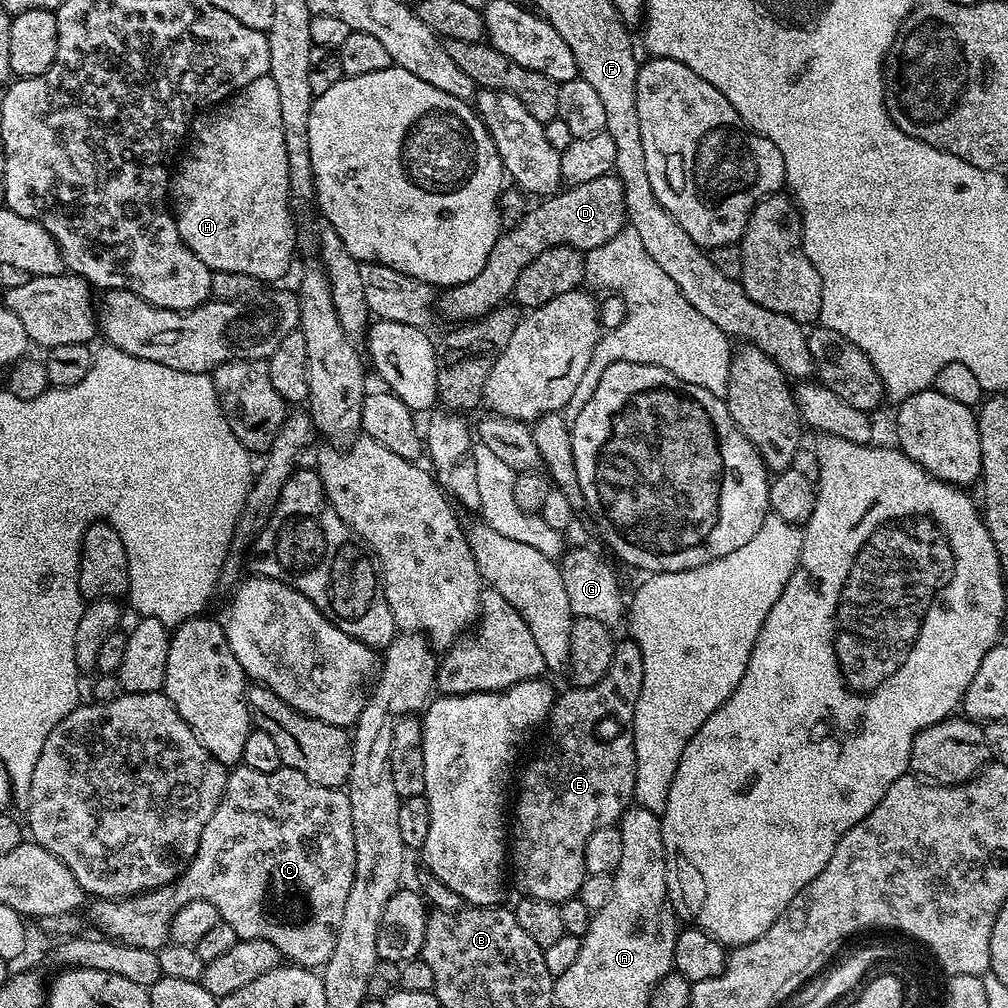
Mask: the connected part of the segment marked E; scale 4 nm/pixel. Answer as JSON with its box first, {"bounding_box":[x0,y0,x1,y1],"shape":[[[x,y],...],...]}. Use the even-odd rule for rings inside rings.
{"bounding_box":[510,638,644,904],"shape":[[[631,638],[622,639],[617,643],[616,649],[614,650],[614,658],[610,662],[610,670],[606,675],[603,676],[601,680],[598,682],[594,682],[594,686],[586,686],[585,688],[578,688],[575,686],[569,687],[569,692],[564,692],[555,697],[552,701],[552,708],[548,712],[548,718],[546,721],[546,729],[548,728],[548,733],[544,736],[544,749],[541,750],[540,756],[536,756],[532,761],[529,762],[528,765],[524,768],[524,773],[520,776],[520,789],[516,792],[516,813],[511,813],[510,816],[510,876],[516,879],[516,884],[521,888],[521,893],[524,896],[533,896],[534,898],[538,898],[539,900],[548,900],[552,904],[559,904],[562,900],[570,900],[573,899],[579,893],[580,887],[582,886],[582,882],[584,881],[584,877],[586,875],[584,871],[584,851],[586,850],[586,842],[590,842],[590,834],[594,834],[594,830],[598,830],[599,828],[611,828],[613,825],[619,821],[620,817],[624,815],[625,812],[628,811],[630,805],[633,803],[634,797],[636,795],[636,751],[634,750],[634,738],[632,737],[632,723],[634,722],[634,706],[638,702],[638,694],[642,690],[642,678],[644,677],[644,671],[642,670],[642,650],[639,646],[636,645],[635,640]]]}

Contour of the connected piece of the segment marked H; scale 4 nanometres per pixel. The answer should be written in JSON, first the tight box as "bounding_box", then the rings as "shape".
{"bounding_box":[170,75,298,282],"shape":[[[270,75],[254,78],[241,92],[197,115],[190,125],[187,144],[184,157],[183,152],[179,157],[180,165],[178,160],[170,176],[170,204],[182,242],[213,272],[234,271],[250,275],[256,282],[283,281],[280,279],[292,264],[292,252],[297,251],[298,228],[292,225],[294,217],[288,208],[286,142],[282,138],[282,109],[274,78]]]}

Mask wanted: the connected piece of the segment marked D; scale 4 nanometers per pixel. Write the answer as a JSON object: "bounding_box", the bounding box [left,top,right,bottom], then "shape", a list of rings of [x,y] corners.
{"bounding_box":[443,174,628,322],"shape":[[[614,174],[594,178],[590,182],[582,182],[565,187],[563,190],[550,195],[539,201],[537,208],[529,207],[525,216],[518,226],[508,231],[501,231],[500,236],[494,242],[490,254],[486,258],[486,266],[470,282],[456,284],[453,288],[447,289],[443,293],[444,304],[448,307],[450,315],[456,319],[456,322],[471,322],[480,319],[481,316],[491,312],[492,309],[500,307],[515,293],[518,274],[538,258],[546,250],[554,246],[570,246],[581,250],[591,250],[610,242],[619,232],[623,232],[626,227],[628,215],[626,214],[626,194],[622,190],[622,182]]]}

